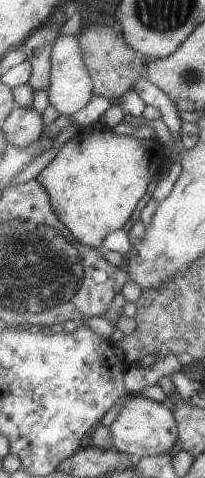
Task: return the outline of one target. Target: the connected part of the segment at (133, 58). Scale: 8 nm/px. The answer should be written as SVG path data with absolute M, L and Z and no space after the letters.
M94 24L84 30L79 37L84 47L85 61L95 82L96 95L109 99L121 99L126 93L136 89L136 83L146 75L147 57L127 43L118 25Z

